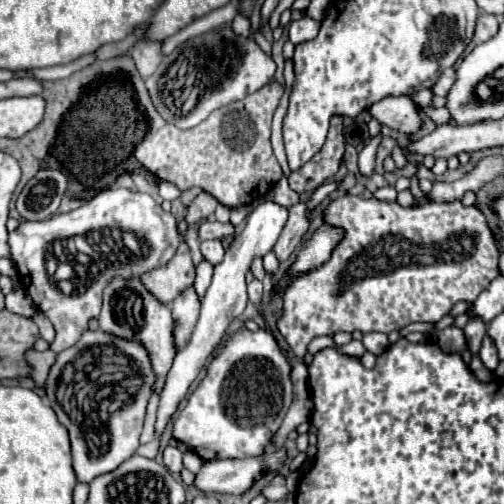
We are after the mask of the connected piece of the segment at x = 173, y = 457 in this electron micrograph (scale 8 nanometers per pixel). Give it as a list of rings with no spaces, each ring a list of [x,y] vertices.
[[[168,446],[168,448],[164,448],[162,454],[164,454],[164,466],[170,472],[180,474],[180,470],[182,470],[182,452],[178,448],[174,448],[174,446]]]

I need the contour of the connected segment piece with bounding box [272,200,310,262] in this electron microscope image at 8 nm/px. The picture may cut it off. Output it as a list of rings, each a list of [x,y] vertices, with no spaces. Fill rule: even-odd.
[[[300,200],[298,204],[294,204],[290,208],[290,218],[288,218],[276,246],[272,248],[280,262],[286,262],[290,258],[290,254],[296,250],[296,246],[300,244],[302,236],[308,230],[308,224],[310,224],[310,210],[308,210],[306,202]]]

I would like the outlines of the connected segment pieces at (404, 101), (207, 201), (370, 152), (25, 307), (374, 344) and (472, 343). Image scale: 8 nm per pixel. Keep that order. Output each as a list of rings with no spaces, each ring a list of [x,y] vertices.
[[[386,96],[372,106],[368,106],[368,112],[382,124],[392,130],[400,130],[406,134],[412,134],[420,128],[422,120],[418,116],[416,104],[410,100],[410,96]]]
[[[202,192],[194,198],[187,208],[186,222],[189,226],[194,225],[200,220],[205,220],[214,210],[216,210],[219,202],[208,192]]]
[[[382,134],[370,138],[370,142],[358,154],[358,166],[364,176],[370,176],[374,172],[374,158],[376,158],[376,150],[378,150],[380,140],[382,140]]]
[[[14,290],[6,294],[6,308],[14,314],[30,318],[34,314],[34,304],[30,302],[30,296],[24,290]]]
[[[370,332],[370,334],[364,334],[362,342],[368,348],[368,352],[378,356],[378,354],[382,354],[388,348],[388,334],[384,334],[384,332]]]
[[[472,316],[464,328],[464,334],[466,334],[466,340],[468,340],[468,348],[472,350],[472,354],[478,354],[480,350],[480,344],[482,344],[482,338],[486,334],[486,328],[488,324],[478,318],[478,316]]]

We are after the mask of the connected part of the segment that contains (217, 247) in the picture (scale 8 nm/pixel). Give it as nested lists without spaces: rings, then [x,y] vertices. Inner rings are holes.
[[[204,240],[202,242],[202,256],[206,260],[210,260],[212,264],[218,264],[222,262],[224,258],[224,246],[220,240]]]

